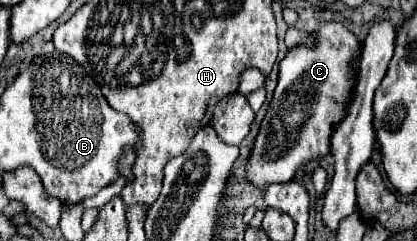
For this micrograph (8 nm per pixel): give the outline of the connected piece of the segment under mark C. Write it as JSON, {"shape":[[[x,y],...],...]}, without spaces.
{"shape":[[[322,22],[314,30],[314,46],[298,44],[286,52],[278,70],[278,86],[244,166],[250,186],[288,182],[298,168],[320,162],[330,152],[330,136],[354,98],[354,64],[360,54],[360,40],[342,22]]]}

